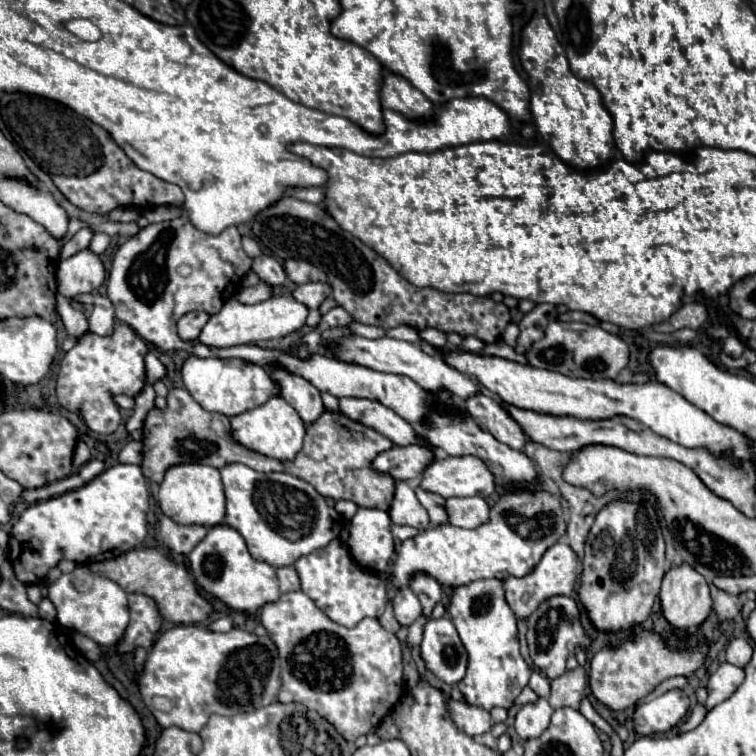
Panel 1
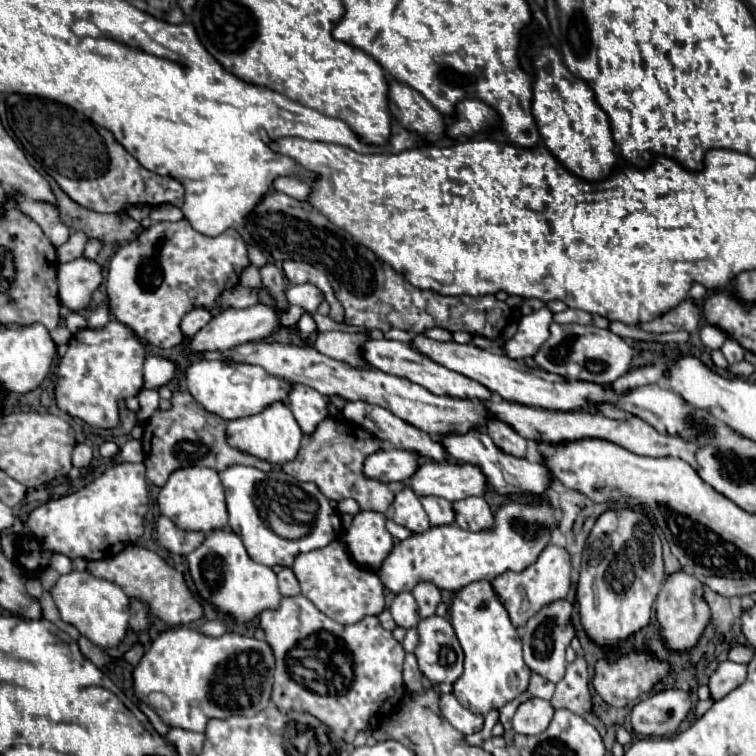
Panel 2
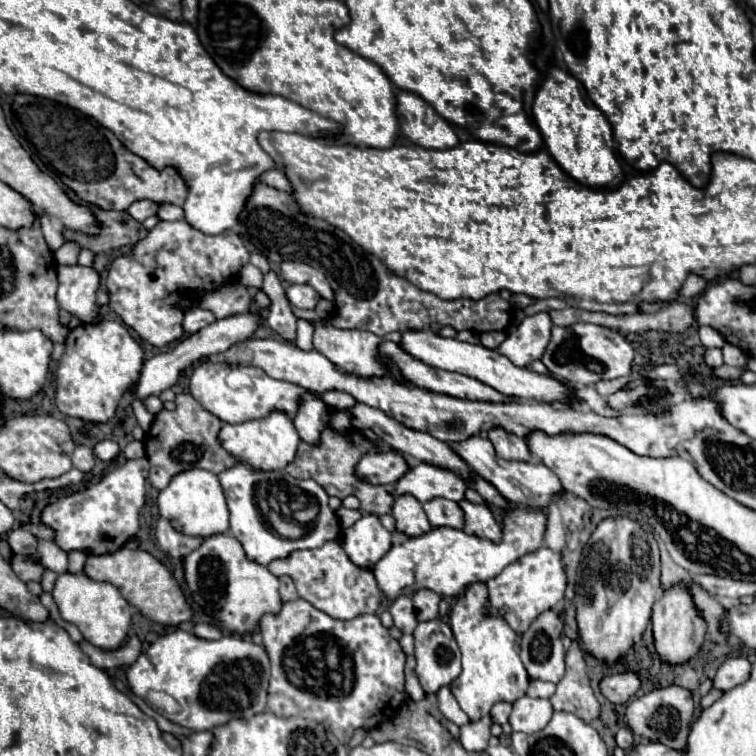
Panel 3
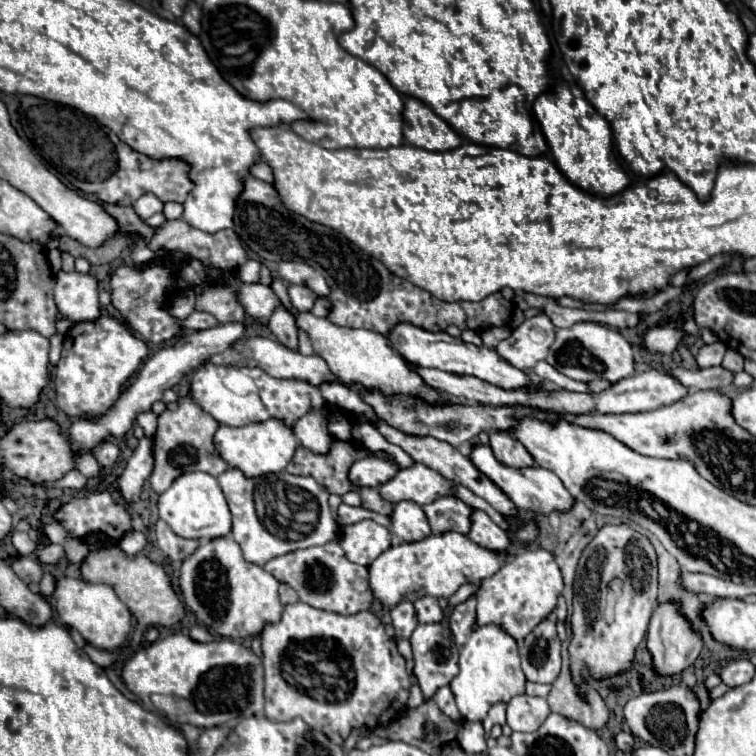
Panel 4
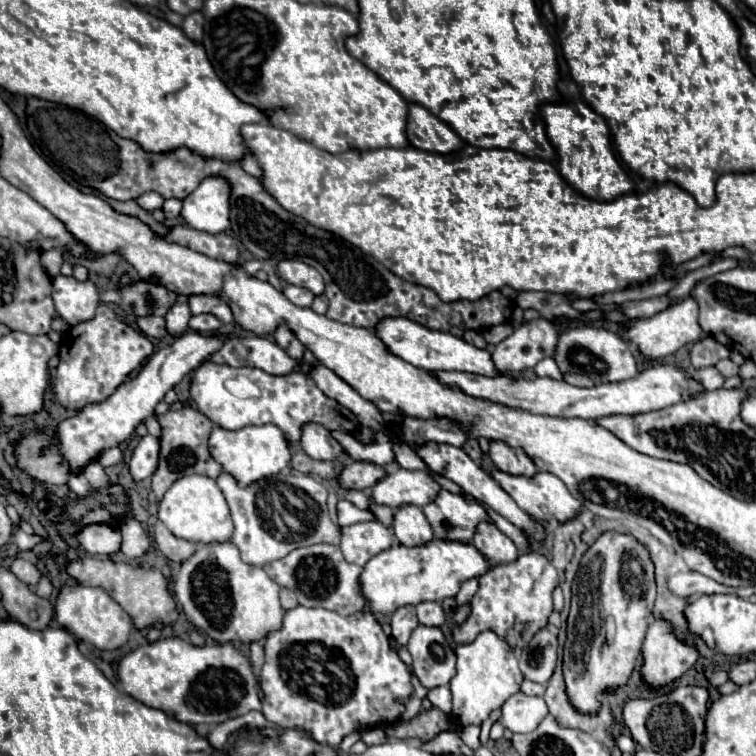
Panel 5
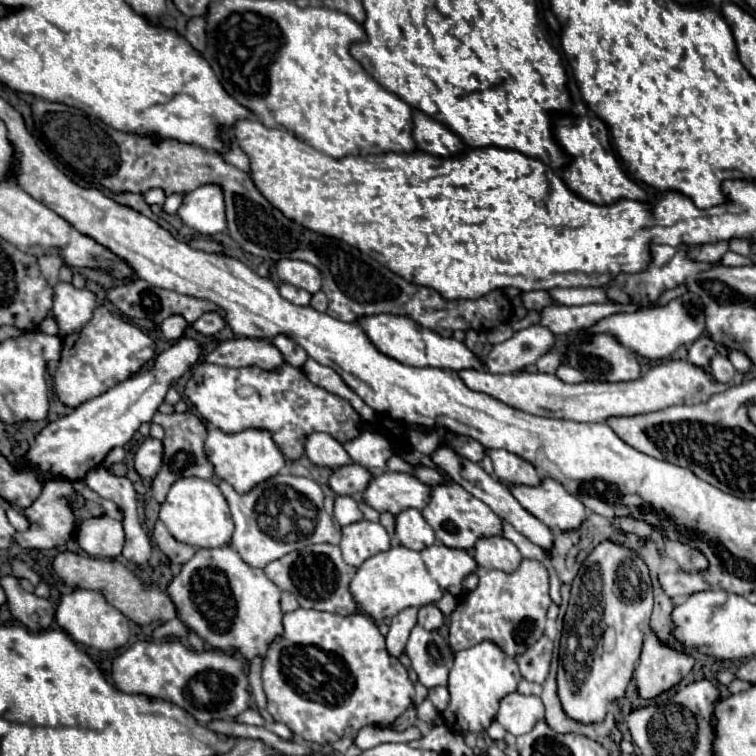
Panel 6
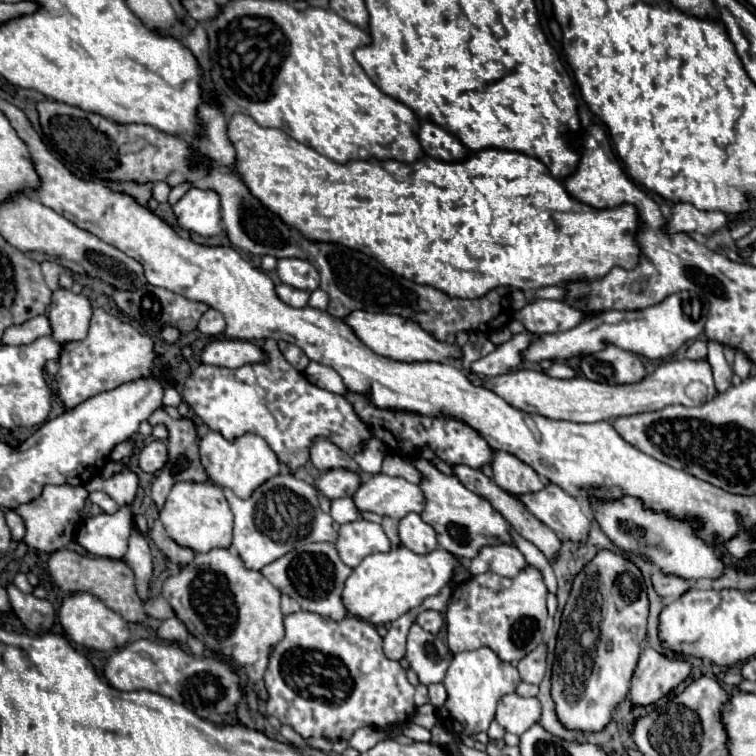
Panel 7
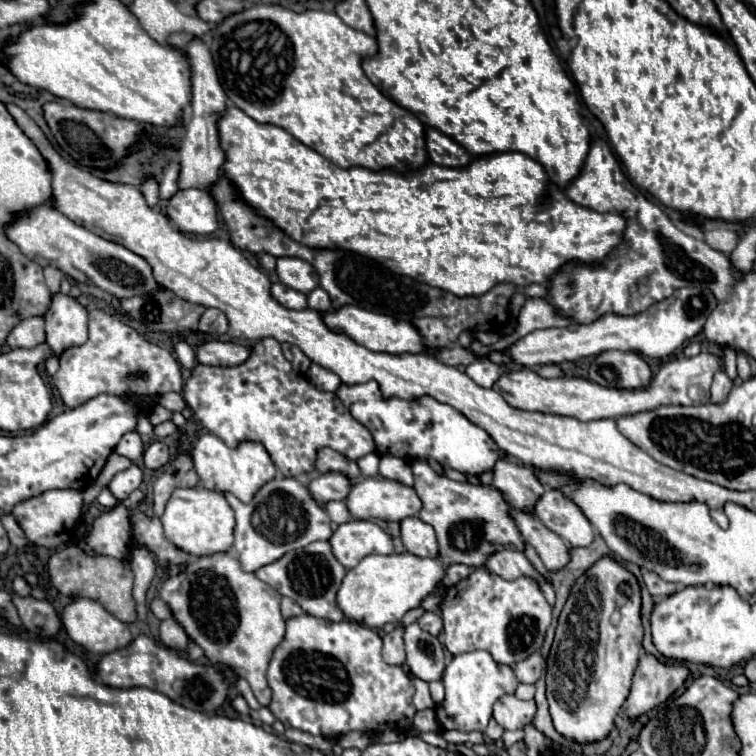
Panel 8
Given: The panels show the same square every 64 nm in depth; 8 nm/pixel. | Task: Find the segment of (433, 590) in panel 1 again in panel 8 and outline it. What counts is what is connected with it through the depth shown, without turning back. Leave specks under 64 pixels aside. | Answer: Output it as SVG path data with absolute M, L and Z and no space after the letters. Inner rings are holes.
M424 612L420 618L418 618L418 624L422 626L422 630L430 632L432 636L438 636L440 630L442 630L442 618L434 612Z

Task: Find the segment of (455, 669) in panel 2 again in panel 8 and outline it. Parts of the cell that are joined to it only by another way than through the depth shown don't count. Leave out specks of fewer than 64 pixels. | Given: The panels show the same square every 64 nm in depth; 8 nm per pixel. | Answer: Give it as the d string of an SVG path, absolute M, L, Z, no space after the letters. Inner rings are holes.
M414 622L406 626L404 644L406 644L406 664L410 666L410 672L416 678L424 682L434 682L442 678L446 668L444 644L436 636L424 632Z

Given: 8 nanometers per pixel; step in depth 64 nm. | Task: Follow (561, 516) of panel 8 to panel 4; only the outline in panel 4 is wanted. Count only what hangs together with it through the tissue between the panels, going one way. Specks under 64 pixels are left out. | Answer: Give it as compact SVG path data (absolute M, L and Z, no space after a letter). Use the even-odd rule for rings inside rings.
M472 444L472 450L470 450L468 458L472 460L472 464L482 474L486 474L522 510L532 510L536 514L550 514L552 510L564 512L564 510L568 510L574 504L574 498L562 486L560 478L554 472L546 470L546 468L540 468L540 466L530 466L530 468L512 468L512 466L506 466L506 464L498 462L496 456L494 456L494 452L492 452L492 448L484 446L484 444Z

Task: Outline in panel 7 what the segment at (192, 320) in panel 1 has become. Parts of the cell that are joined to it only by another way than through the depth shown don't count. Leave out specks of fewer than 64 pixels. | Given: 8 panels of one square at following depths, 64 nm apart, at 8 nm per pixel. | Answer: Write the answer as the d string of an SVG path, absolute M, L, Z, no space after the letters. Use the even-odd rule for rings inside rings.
M212 308L198 322L198 330L206 336L216 336L216 334L224 332L224 328L226 328L226 322L224 322L222 314L218 310L212 310Z

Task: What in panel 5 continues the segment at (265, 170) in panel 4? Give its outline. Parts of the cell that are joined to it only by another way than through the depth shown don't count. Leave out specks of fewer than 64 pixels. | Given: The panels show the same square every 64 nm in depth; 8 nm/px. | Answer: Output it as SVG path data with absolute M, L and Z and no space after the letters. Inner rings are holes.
M252 154L244 156L244 158L238 162L238 166L244 168L244 170L246 170L248 174L252 174L254 178L262 178L262 166L258 164L258 160L256 160Z

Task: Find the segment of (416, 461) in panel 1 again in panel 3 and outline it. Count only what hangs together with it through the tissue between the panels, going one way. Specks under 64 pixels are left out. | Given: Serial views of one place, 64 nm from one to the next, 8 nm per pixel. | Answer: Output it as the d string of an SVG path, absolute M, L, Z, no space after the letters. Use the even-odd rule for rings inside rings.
M370 452L358 462L358 476L370 484L398 482L410 470L400 452Z

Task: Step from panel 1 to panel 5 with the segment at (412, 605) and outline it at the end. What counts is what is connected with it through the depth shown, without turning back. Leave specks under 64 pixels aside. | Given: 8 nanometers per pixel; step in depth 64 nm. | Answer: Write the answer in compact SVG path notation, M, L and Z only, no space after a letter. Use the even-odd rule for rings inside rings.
M402 606L392 614L392 646L400 648L404 644L408 644L408 638L412 634L412 630L418 626L418 616L416 616L416 608L414 606Z

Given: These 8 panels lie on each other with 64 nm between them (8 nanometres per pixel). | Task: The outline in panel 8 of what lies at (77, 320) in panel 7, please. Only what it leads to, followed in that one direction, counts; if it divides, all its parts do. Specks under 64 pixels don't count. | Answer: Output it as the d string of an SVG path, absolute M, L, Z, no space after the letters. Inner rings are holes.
M54 294L46 320L46 342L60 356L70 346L80 346L88 338L88 310L68 294Z

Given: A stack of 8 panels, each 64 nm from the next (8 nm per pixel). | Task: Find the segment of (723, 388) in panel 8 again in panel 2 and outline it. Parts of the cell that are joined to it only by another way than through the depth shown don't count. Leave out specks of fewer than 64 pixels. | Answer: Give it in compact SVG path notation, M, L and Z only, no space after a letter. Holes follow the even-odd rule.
M726 338L724 346L722 346L722 352L724 352L724 356L726 356L726 360L728 360L730 364L740 362L740 360L744 358L744 348L742 348L734 338Z

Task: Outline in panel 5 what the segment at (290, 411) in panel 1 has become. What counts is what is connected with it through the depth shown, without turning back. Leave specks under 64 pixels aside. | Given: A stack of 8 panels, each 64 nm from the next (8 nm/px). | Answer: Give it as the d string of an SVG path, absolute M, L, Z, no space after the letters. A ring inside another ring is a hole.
M274 424L244 426L240 430L226 430L216 426L210 434L210 454L214 456L216 462L222 464L224 472L238 478L240 486L248 486L258 478L278 474L282 468L286 468L290 464L292 444L284 436L284 432Z

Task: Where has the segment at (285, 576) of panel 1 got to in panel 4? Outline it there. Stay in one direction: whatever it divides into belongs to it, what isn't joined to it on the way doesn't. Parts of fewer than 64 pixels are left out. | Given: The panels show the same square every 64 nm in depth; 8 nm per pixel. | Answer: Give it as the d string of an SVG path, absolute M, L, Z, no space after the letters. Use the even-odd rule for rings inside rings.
M282 582L280 584L280 600L282 600L282 604L294 604L294 602L298 602L298 594L292 586Z

